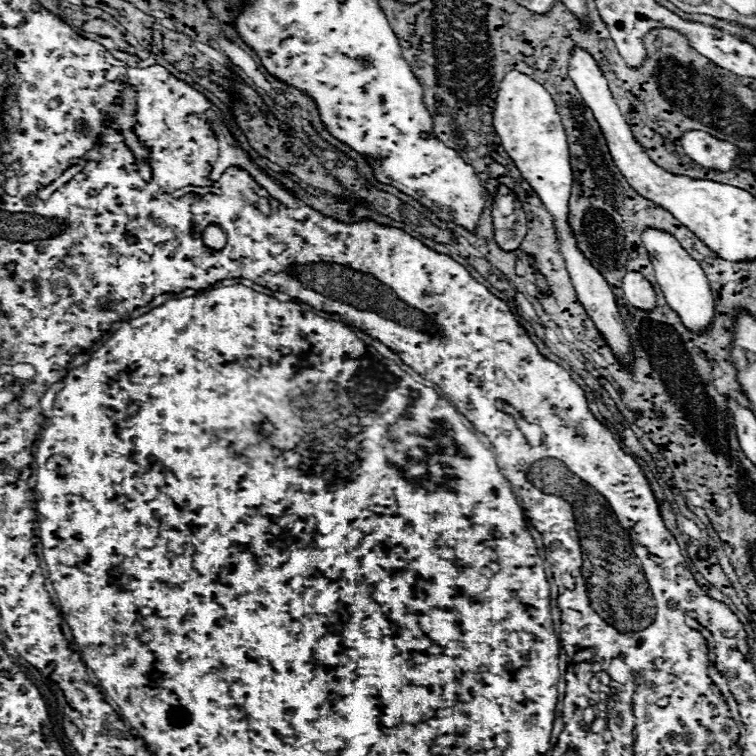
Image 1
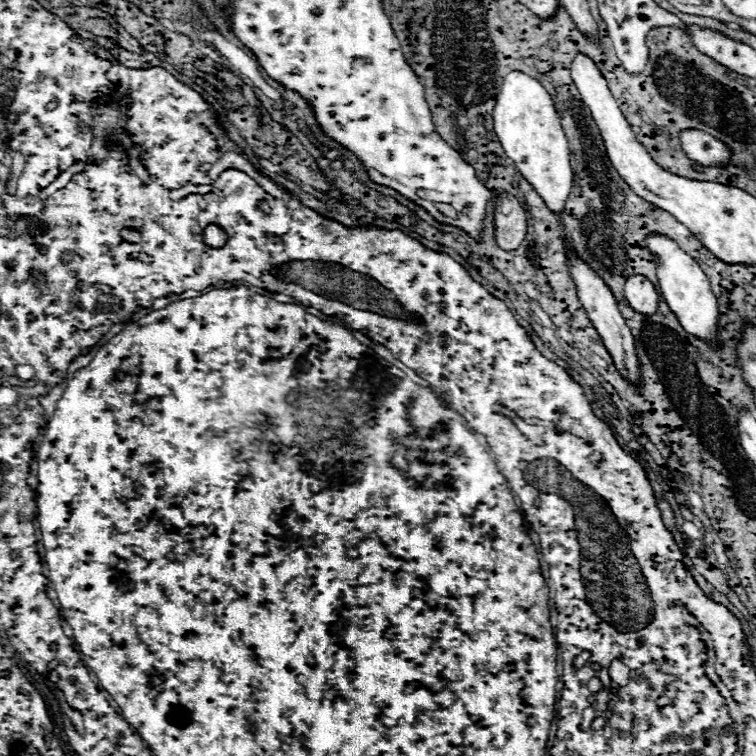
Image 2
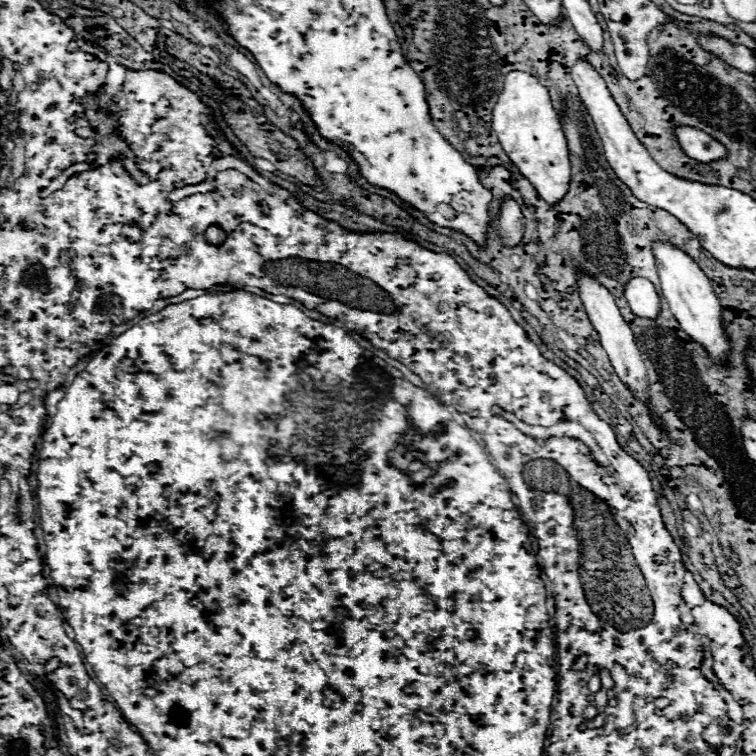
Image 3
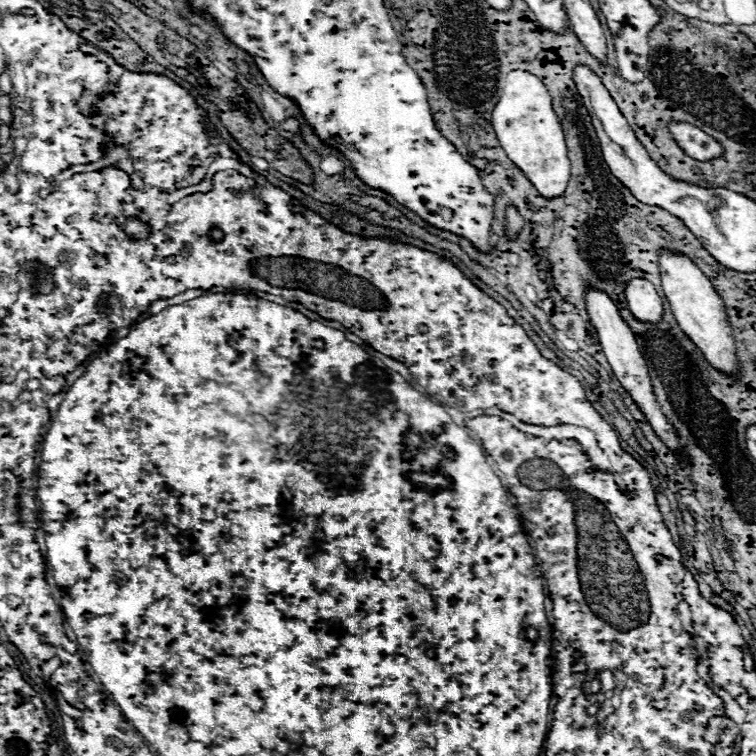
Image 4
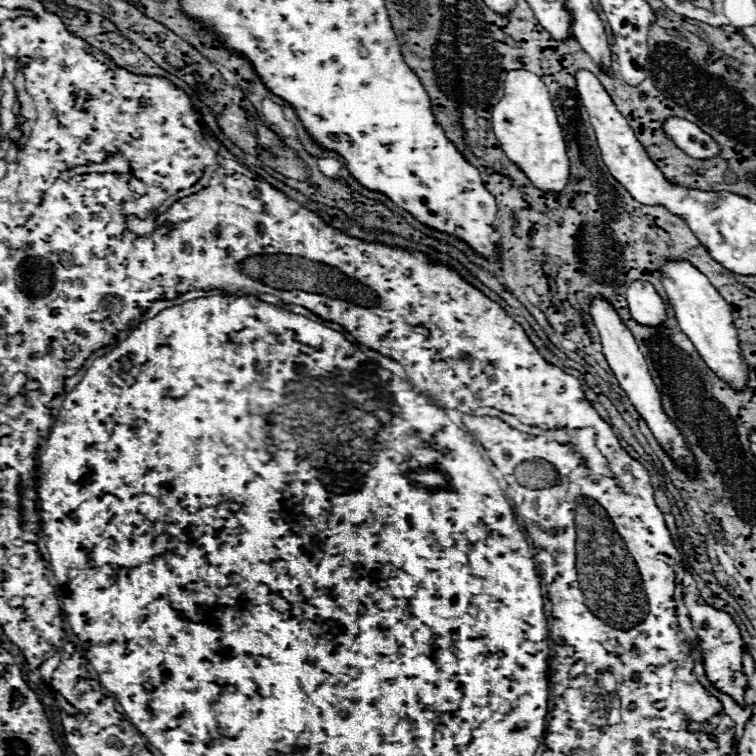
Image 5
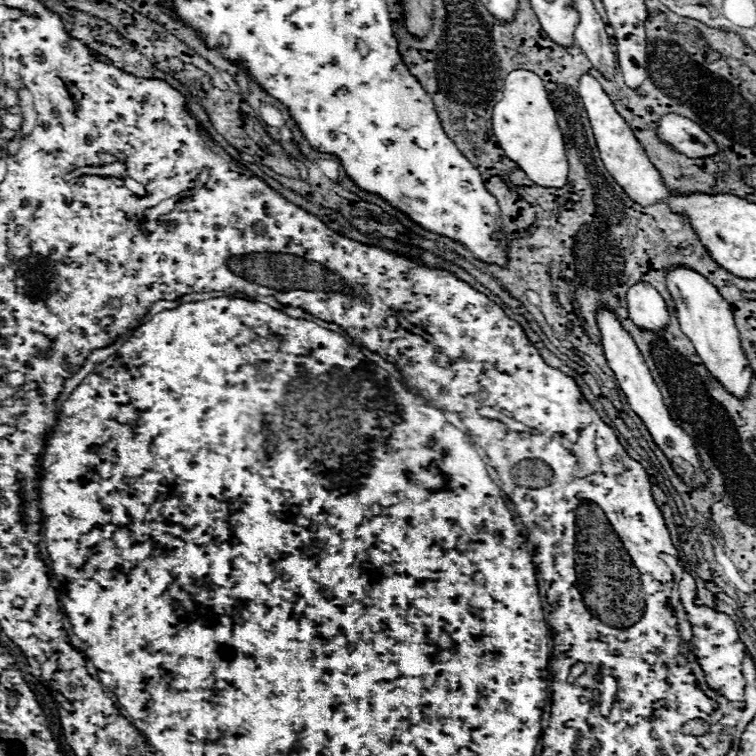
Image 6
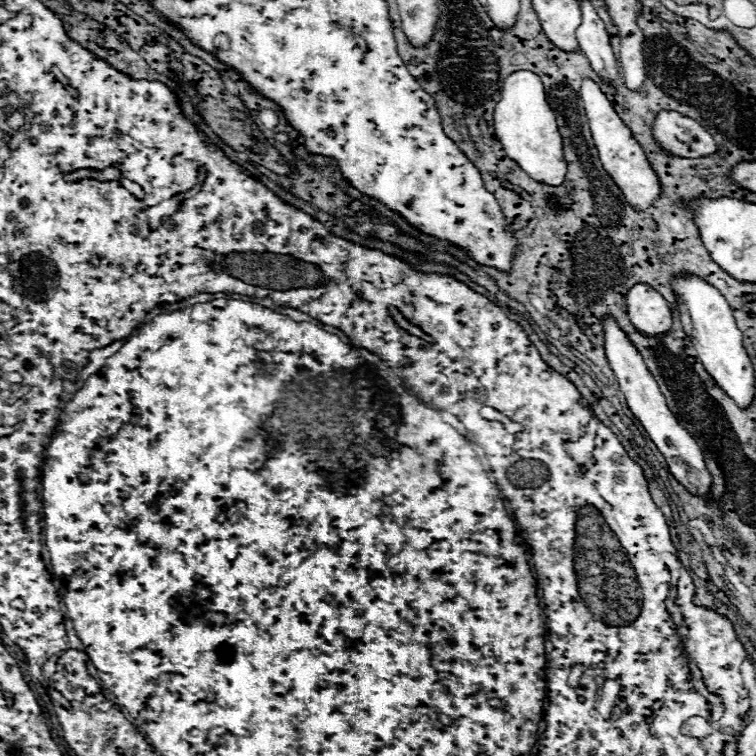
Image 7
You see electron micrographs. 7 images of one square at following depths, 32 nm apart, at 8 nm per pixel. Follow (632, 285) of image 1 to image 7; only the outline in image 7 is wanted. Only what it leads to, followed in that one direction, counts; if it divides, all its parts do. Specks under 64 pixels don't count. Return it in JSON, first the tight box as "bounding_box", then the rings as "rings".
{"bounding_box":[626,284,672,336],"rings":[[[636,284],[626,296],[628,316],[642,336],[660,336],[672,328],[672,310],[668,302],[648,284]]]}

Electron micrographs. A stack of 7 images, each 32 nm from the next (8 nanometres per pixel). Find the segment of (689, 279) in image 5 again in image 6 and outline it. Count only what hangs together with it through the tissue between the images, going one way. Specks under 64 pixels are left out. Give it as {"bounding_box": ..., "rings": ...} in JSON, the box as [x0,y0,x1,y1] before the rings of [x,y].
{"bounding_box":[666,268,752,400],"rings":[[[678,268],[668,274],[666,286],[674,298],[674,308],[678,312],[678,322],[682,332],[692,340],[698,356],[702,358],[706,370],[738,400],[748,396],[752,382],[752,368],[742,350],[740,332],[734,324],[730,304],[720,296],[720,292],[700,274],[688,268]]]}

